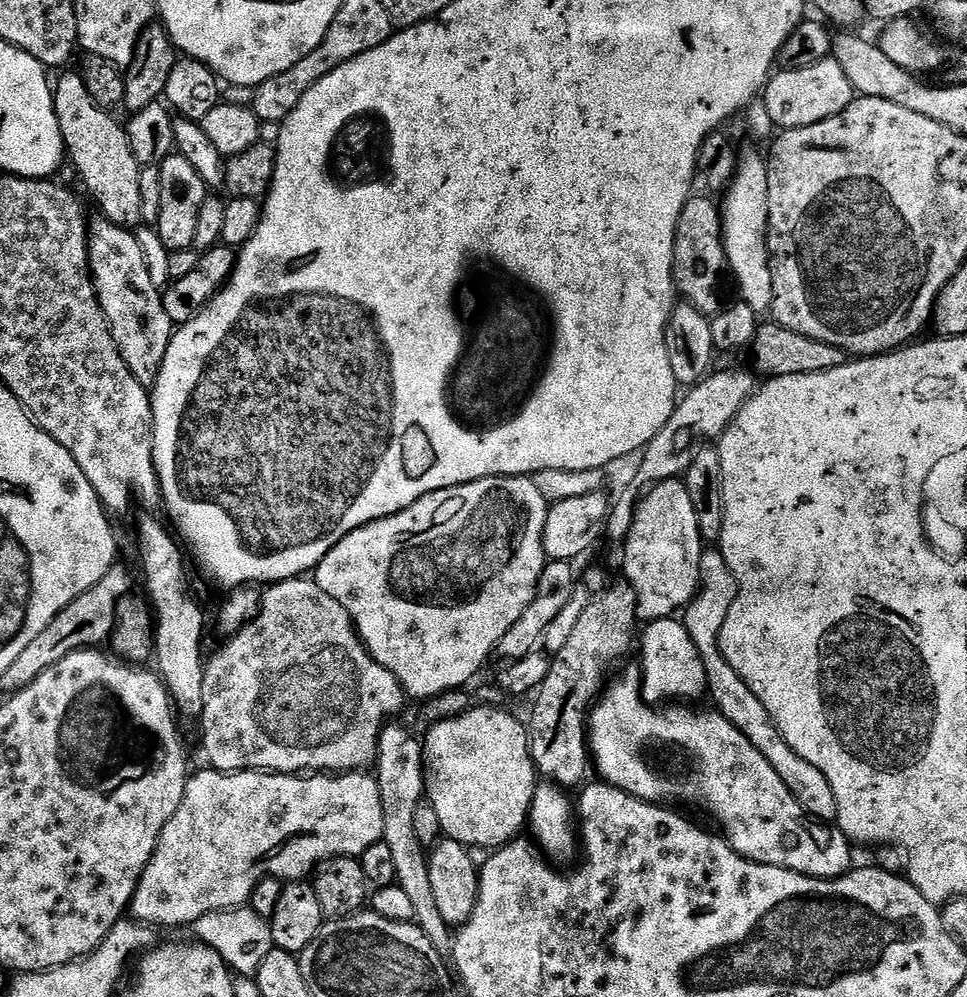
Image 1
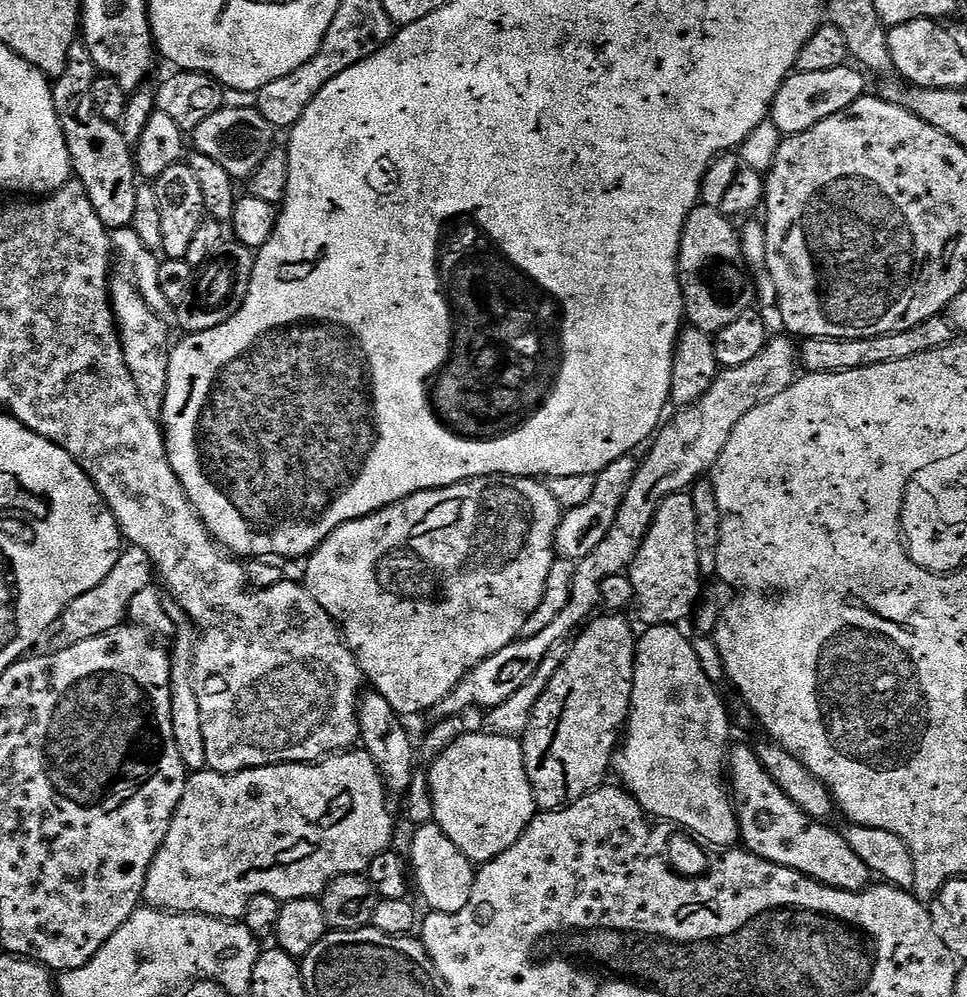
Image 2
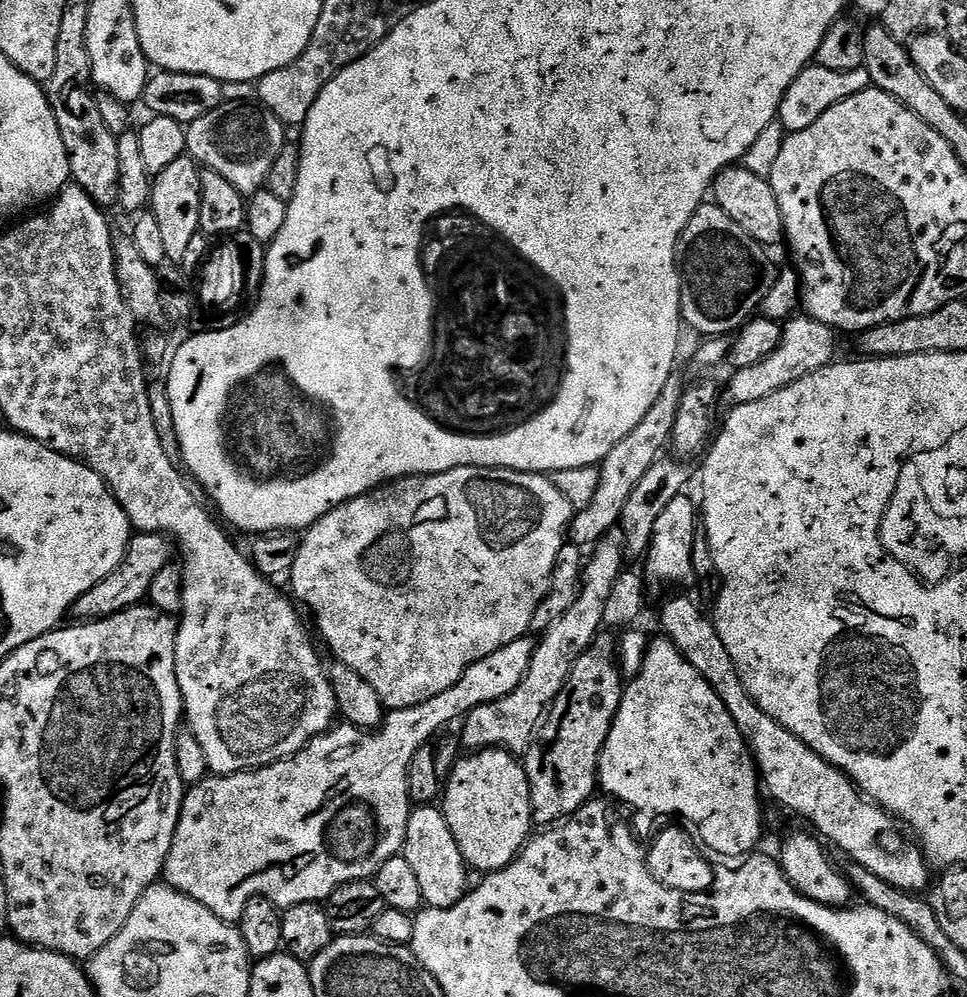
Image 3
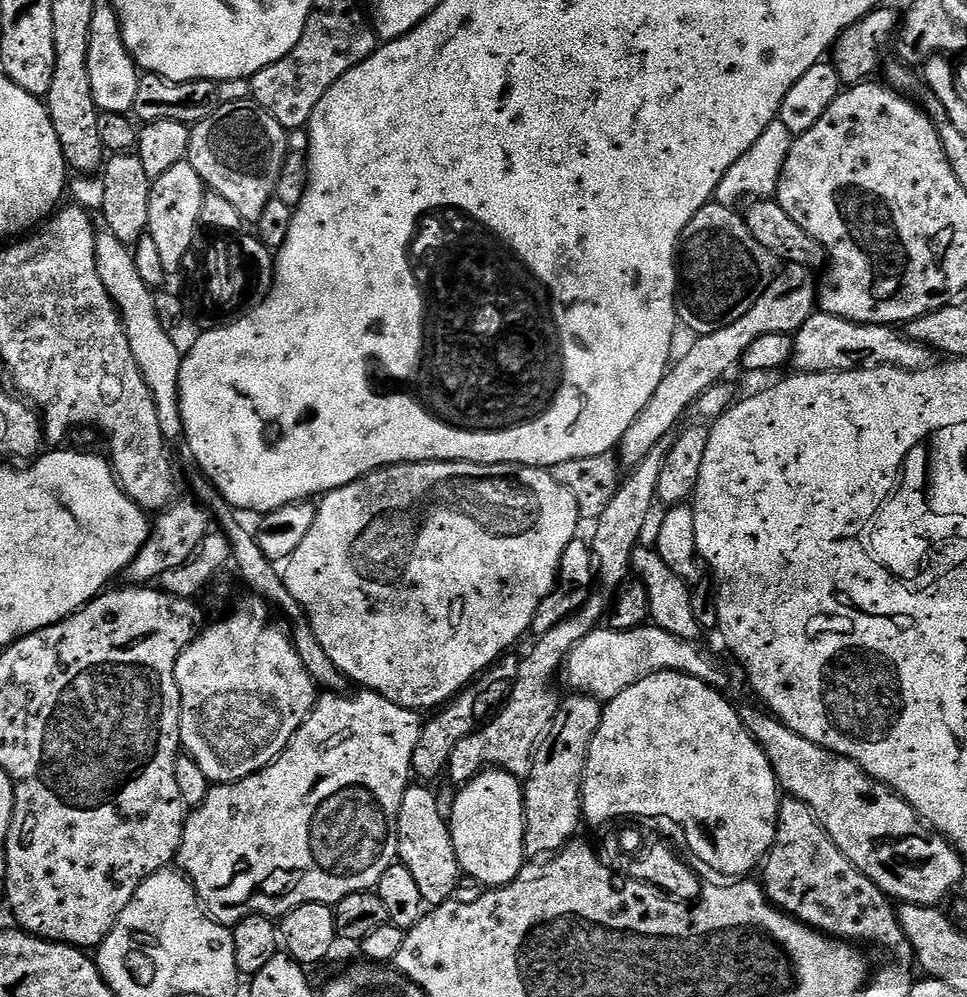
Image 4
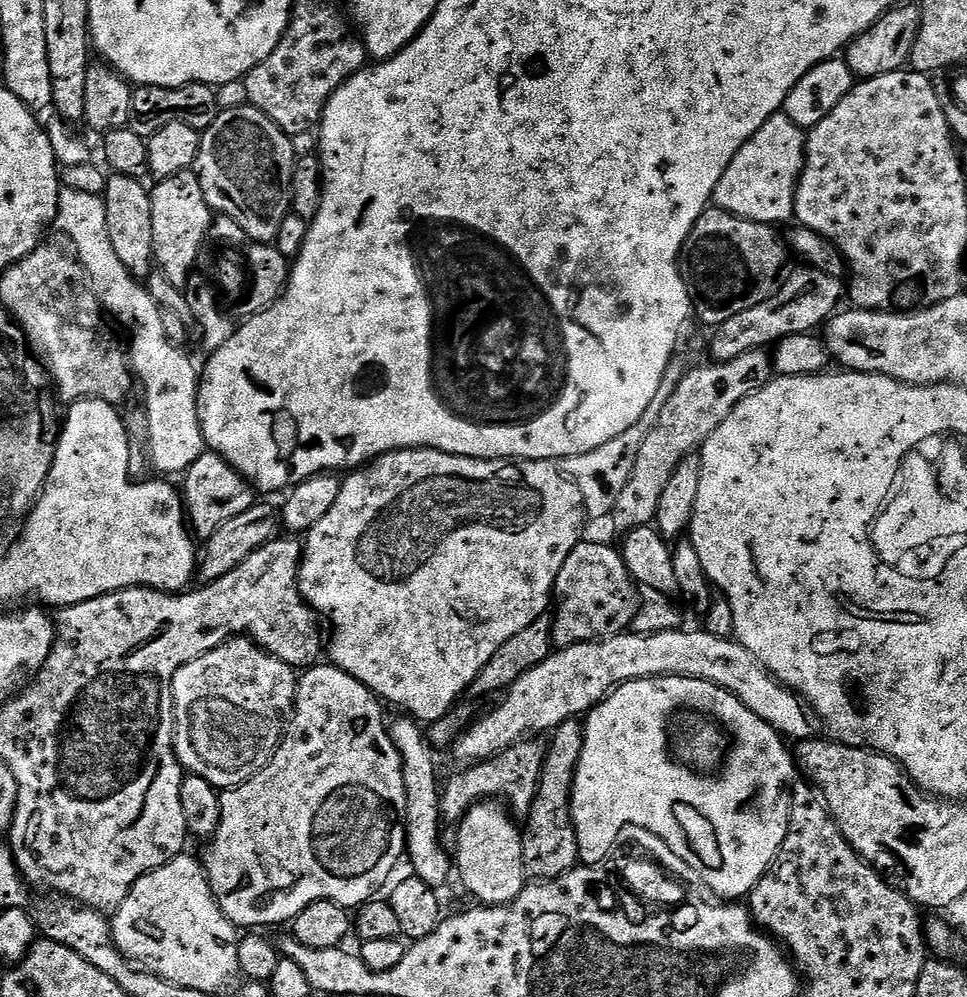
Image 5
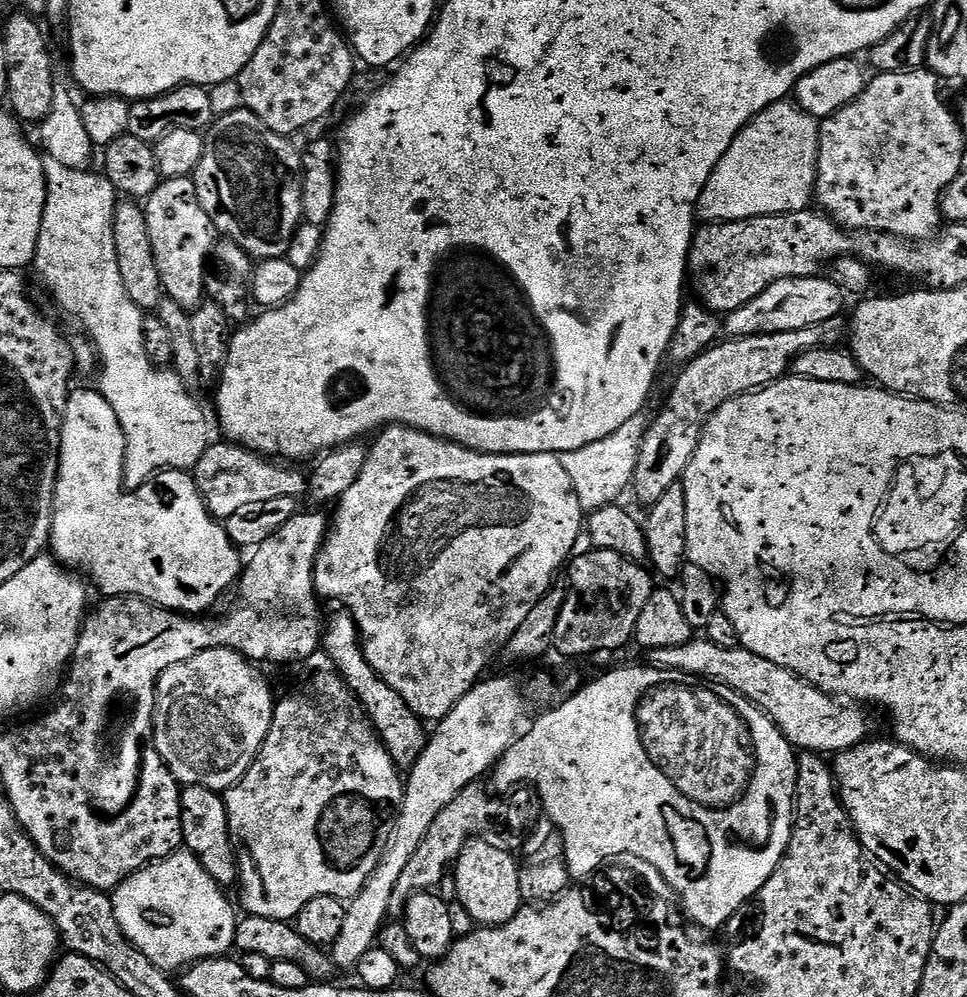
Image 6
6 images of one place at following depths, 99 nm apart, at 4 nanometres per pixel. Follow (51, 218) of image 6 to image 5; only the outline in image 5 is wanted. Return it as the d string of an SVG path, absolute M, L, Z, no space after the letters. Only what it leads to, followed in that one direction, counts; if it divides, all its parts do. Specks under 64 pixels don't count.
M65 187L61 189L59 210L56 212L54 226L64 232L74 244L75 255L84 267L86 279L92 291L100 299L100 307L113 321L116 319L128 331L126 355L139 387L140 384L144 387L144 432L148 435L148 456L152 459L153 466L160 471L157 472L160 474L187 472L188 467L206 450L196 410L197 365L195 368L191 358L168 337L168 332L164 329L164 320L160 317L162 309L148 293L147 287L139 279L133 277L126 266L122 266L122 261L115 253L114 246L111 245L109 226L106 223L105 204L101 195L97 193L94 195L76 188Z

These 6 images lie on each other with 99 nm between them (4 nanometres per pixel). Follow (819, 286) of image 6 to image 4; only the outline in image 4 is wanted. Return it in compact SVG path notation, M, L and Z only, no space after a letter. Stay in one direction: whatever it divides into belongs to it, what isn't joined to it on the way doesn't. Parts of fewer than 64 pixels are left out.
M794 264L781 267L766 294L762 294L762 298L758 298L758 302L738 318L738 322L730 322L730 326L722 326L722 330L714 330L714 334L698 336L687 357L661 375L654 386L654 398L646 402L642 414L638 414L630 430L626 430L621 438L618 459L625 469L634 469L650 454L650 450L661 447L665 443L663 440L667 441L677 431L676 423L683 418L684 411L691 409L706 389L721 383L727 377L724 375L743 361L746 349L757 338L762 338L762 334L794 334L804 325L806 318L810 318L818 308L818 280L812 274L811 267Z

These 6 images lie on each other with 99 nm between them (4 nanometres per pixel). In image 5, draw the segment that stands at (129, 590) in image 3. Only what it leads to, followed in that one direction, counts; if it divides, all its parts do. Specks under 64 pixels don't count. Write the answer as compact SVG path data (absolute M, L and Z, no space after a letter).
M205 450L191 466L183 473L182 499L184 511L190 521L190 528L197 537L207 538L222 526L231 516L242 514L250 510L250 506L257 503L258 492L240 473L223 460L216 452Z

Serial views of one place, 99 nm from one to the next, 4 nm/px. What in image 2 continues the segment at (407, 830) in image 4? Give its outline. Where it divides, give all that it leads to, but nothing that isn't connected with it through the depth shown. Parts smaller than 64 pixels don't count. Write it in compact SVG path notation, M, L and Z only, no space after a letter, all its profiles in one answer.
M424 822L415 829L412 836L412 856L410 864L414 875L414 884L431 911L442 914L454 914L470 902L470 894L474 890L477 869L471 860L446 838L446 834L435 822Z

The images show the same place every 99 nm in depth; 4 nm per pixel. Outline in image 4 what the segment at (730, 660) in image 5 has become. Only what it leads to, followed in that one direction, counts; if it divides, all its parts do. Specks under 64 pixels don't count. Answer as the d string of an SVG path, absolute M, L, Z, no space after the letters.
M607 626L597 627L588 637L574 646L572 653L563 664L563 679L568 679L569 689L573 693L587 693L595 696L601 702L618 698L622 690L630 690L630 686L640 684L642 678L650 678L659 672L681 672L687 676L698 678L702 682L711 684L717 690L727 689L728 676L720 665L720 660L708 648L703 648L702 643L695 640L683 640L667 633L666 630L655 626L645 626L634 630L614 630Z

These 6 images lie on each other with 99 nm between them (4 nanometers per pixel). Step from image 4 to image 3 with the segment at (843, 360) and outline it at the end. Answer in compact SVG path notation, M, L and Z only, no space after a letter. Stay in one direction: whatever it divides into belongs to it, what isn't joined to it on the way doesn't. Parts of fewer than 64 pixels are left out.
M796 314L783 325L778 350L770 354L758 366L737 368L728 380L728 396L733 405L750 404L762 398L770 398L770 394L778 394L778 390L786 390L786 386L794 386L794 382L802 382L810 374L827 368L837 359L835 328L827 328L817 320L811 320L806 314Z

